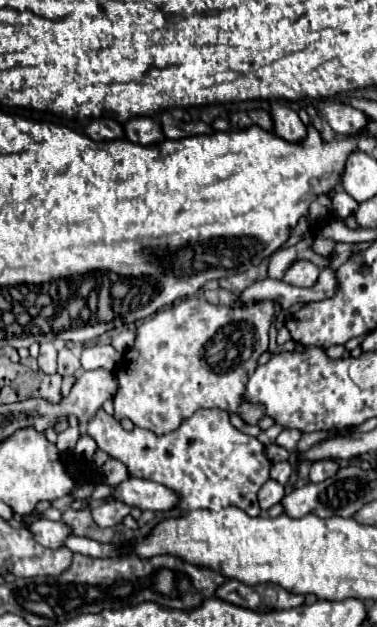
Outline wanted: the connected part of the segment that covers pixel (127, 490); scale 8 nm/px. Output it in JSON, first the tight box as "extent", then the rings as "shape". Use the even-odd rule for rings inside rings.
{"extent":[114,477,180,511],"shape":[[[130,477],[128,481],[120,483],[114,493],[116,501],[128,503],[132,507],[140,507],[142,511],[170,511],[178,505],[180,497],[176,491],[148,479]]]}

